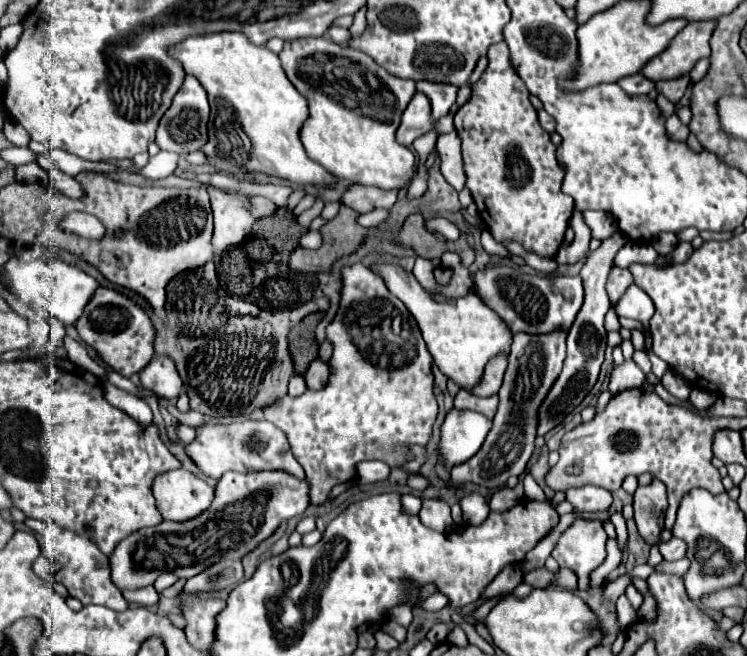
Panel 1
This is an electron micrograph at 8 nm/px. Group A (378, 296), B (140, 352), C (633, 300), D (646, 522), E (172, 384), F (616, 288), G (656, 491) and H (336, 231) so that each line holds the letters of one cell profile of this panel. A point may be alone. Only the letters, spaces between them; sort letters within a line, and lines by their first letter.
A
B
C
D G
E
F
H

